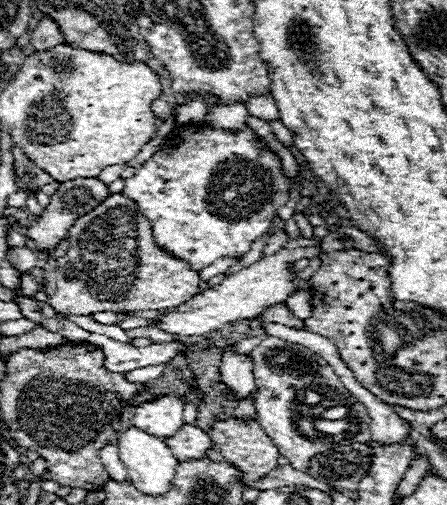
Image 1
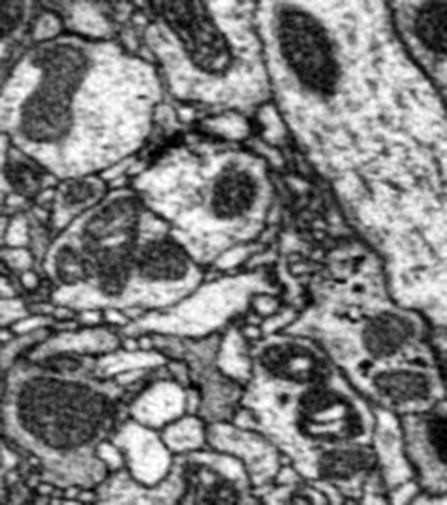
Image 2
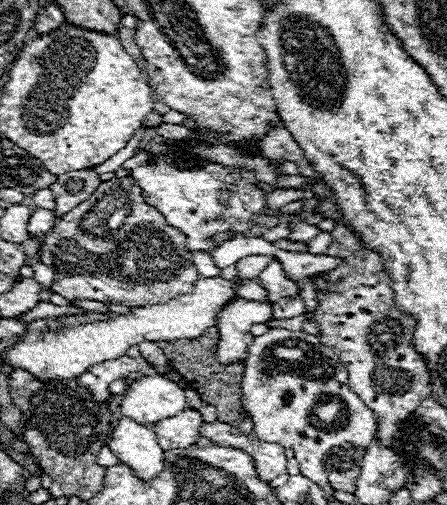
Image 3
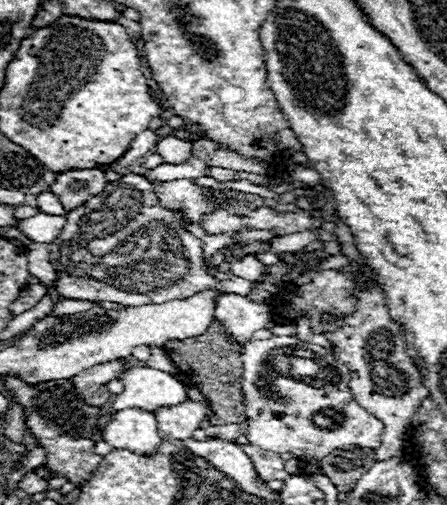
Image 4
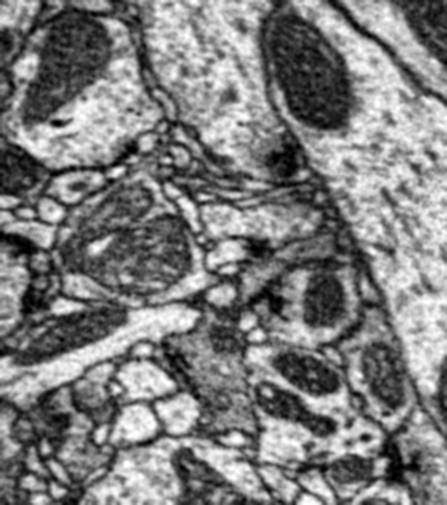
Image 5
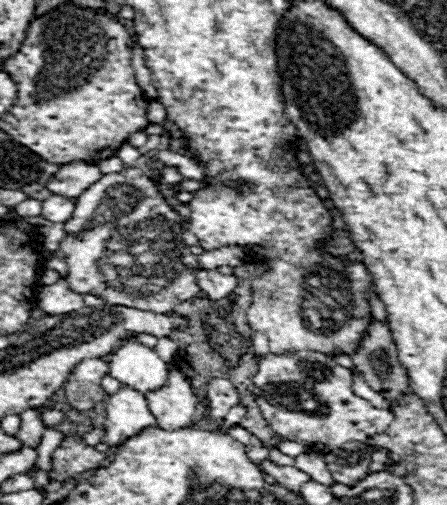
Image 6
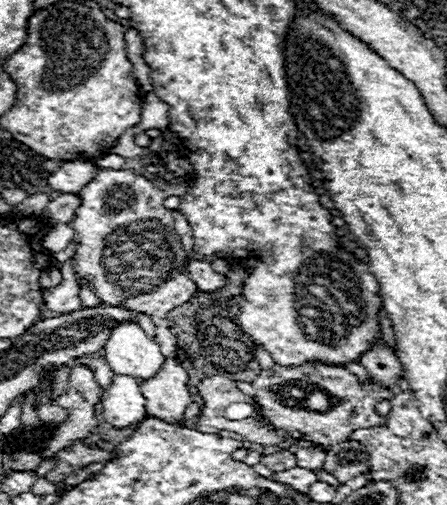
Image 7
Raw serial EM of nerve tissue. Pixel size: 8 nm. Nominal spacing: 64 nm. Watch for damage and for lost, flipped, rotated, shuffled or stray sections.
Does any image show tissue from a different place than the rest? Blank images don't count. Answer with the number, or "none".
none

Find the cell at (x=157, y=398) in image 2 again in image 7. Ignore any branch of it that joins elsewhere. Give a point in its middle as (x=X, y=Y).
(x=130, y=353)

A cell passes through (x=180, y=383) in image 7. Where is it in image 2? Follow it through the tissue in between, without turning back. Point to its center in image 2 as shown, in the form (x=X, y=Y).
(x=188, y=436)

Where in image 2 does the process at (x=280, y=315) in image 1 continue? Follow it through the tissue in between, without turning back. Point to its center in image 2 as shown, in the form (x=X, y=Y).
(x=268, y=307)

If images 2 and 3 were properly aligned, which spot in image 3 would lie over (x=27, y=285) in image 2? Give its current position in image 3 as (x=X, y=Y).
(x=24, y=278)

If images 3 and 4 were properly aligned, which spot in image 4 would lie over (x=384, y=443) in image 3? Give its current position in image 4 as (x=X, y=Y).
(x=394, y=445)

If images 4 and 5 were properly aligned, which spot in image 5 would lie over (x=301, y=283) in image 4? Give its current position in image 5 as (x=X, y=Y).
(x=296, y=281)

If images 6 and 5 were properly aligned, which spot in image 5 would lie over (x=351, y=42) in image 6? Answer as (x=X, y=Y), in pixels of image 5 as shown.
(x=347, y=44)

